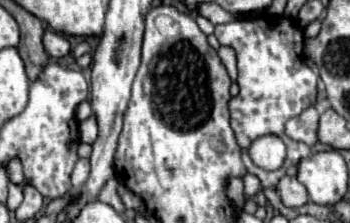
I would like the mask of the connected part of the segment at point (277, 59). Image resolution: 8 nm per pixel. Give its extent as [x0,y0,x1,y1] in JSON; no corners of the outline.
[215,17,317,187]

